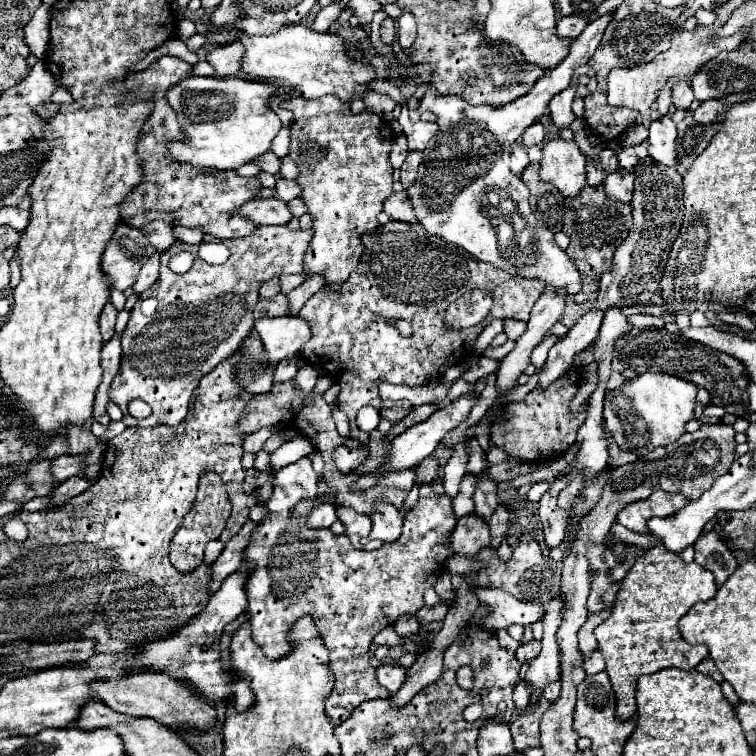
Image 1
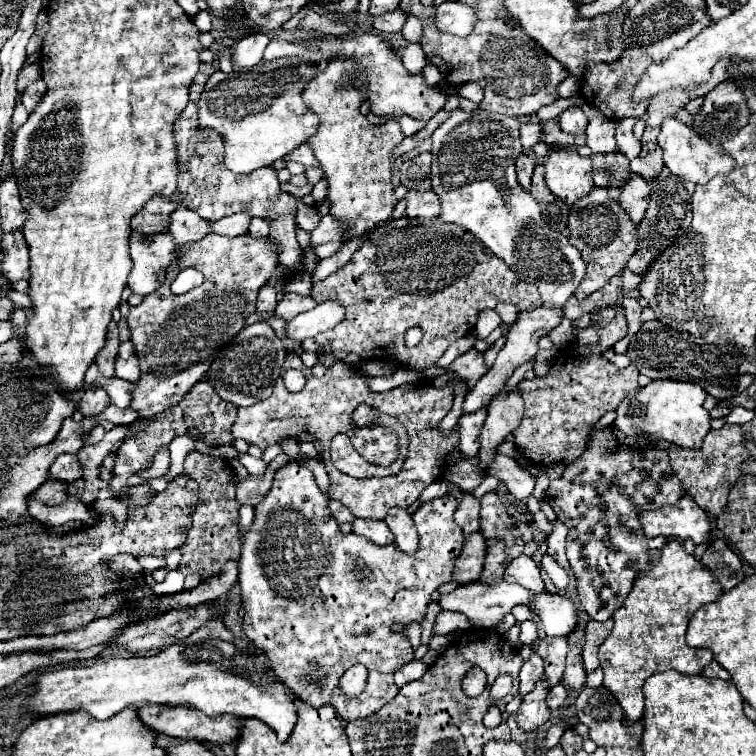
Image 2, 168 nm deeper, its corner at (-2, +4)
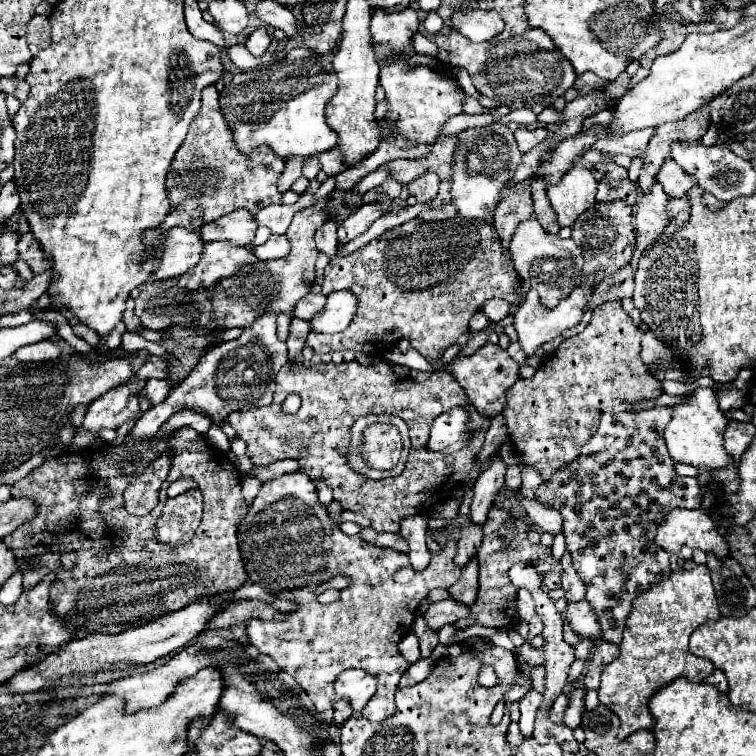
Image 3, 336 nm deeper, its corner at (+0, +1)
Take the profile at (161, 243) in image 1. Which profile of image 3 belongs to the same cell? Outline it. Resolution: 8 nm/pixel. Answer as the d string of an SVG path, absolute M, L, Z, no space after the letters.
M245 209L233 211L213 223L201 225L199 233L203 241L231 241L231 245L249 245L255 237L253 215Z

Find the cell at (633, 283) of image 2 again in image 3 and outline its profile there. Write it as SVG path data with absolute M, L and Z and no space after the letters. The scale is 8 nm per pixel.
M653 183L647 193L639 195L639 201L635 205L635 241L637 247L631 257L631 269L637 271L639 257L643 255L645 247L649 247L661 231L667 227L669 217L665 215L669 195L663 191L659 183Z

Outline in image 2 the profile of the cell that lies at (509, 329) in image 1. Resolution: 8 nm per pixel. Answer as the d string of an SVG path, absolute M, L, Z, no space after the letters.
M501 302L499 306L495 306L495 312L501 316L501 320L511 326L515 324L515 318L517 318L517 308L511 304L511 302Z

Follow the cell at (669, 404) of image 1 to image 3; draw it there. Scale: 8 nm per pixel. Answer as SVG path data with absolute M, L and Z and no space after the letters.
M693 389L691 393L681 397L681 403L671 407L673 417L665 429L665 439L669 445L669 455L673 461L683 461L693 467L717 469L729 463L729 455L723 449L723 431L727 427L727 419L717 405L717 397L713 389Z

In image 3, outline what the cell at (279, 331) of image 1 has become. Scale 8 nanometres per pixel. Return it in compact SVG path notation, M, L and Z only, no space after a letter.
M337 291L327 297L325 307L315 313L315 317L309 321L311 331L315 333L339 333L343 331L357 309L357 299L349 291Z

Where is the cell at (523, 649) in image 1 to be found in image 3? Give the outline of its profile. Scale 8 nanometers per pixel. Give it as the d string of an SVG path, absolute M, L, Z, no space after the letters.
M529 689L525 693L525 697L519 699L519 709L521 709L521 719L519 719L519 727L523 735L531 735L533 733L533 721L535 721L535 713L541 705L543 695L537 689Z

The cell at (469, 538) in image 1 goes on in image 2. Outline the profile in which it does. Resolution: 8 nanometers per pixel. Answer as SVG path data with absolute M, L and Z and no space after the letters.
M473 532L465 540L461 556L455 560L453 580L459 584L471 584L471 582L479 580L483 562L485 562L485 554L487 554L487 546L485 546L481 532Z

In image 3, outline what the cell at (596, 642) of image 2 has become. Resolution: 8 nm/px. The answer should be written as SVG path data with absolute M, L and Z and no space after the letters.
M599 639L593 643L591 647L591 655L587 659L587 667L585 667L585 687L587 689L599 689L599 675L601 675L601 669L613 661L613 657L617 657L617 649L619 645L613 645L605 639Z

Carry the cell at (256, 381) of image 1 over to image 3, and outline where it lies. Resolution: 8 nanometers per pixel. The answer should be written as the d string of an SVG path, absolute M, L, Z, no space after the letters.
M263 313L251 327L243 329L239 339L223 341L209 349L209 353L197 363L193 373L177 387L169 397L147 409L143 417L129 431L131 439L151 439L159 427L181 409L195 409L209 413L215 421L225 419L233 411L245 411L253 407L271 405L275 393L275 375L287 363L287 347L275 335L275 313Z

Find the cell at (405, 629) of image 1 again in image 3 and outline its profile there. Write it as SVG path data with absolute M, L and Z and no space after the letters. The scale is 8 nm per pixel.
M415 633L405 635L405 637L401 639L399 649L401 649L401 655L403 655L409 663L415 663L417 659L421 658L419 639L417 639L417 635L415 635Z

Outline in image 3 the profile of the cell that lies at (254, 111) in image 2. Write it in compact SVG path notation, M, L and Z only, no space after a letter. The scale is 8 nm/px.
M291 49L279 61L279 69L279 81L245 81L235 87L225 85L219 93L221 113L233 131L237 149L249 157L257 147L267 145L281 159L291 155L311 157L333 149L337 135L333 135L323 115L329 97L337 89L329 57L311 49Z

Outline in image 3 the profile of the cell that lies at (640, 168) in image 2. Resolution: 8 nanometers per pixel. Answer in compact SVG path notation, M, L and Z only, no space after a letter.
M667 159L659 173L655 175L655 181L663 185L663 191L669 195L669 197L683 197L689 187L697 185L673 159Z

